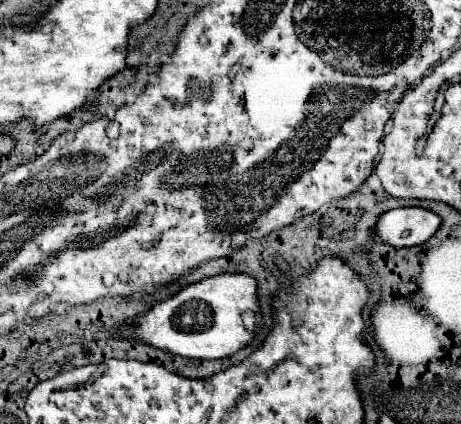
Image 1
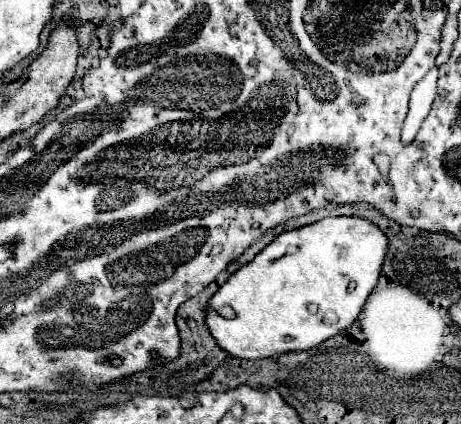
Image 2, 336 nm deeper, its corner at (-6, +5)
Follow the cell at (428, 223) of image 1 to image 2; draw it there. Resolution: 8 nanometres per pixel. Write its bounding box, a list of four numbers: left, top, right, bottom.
[205,217,387,359]

